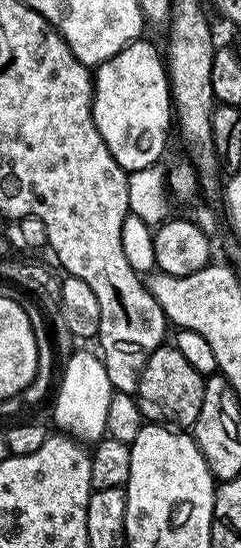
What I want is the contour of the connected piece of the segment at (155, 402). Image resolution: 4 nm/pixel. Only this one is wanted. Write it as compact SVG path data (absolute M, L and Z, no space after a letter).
M171 344L160 346L140 373L140 382L134 394L145 422L171 423L176 427L191 427L202 411L205 378Z

